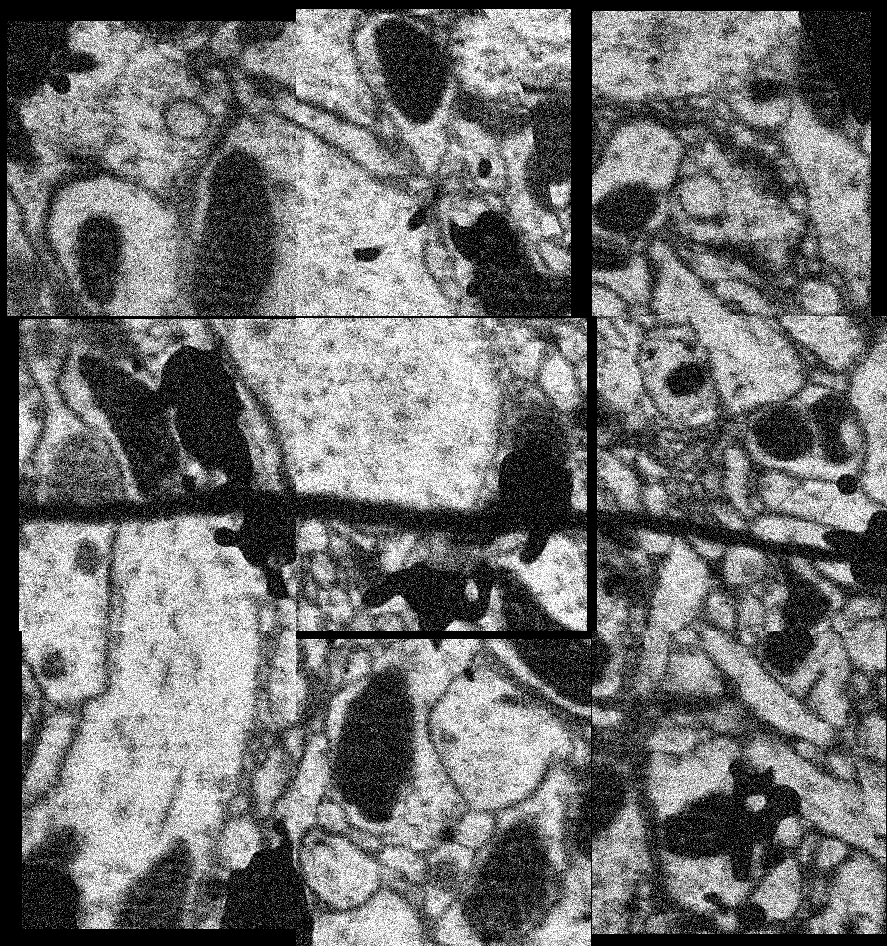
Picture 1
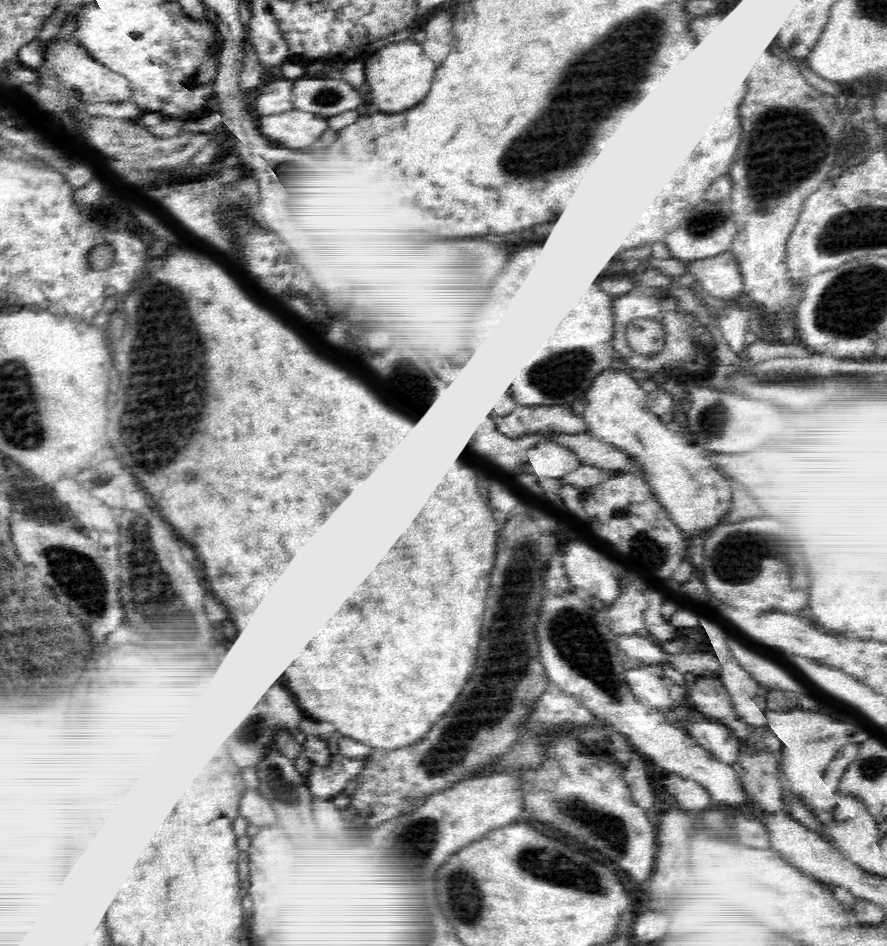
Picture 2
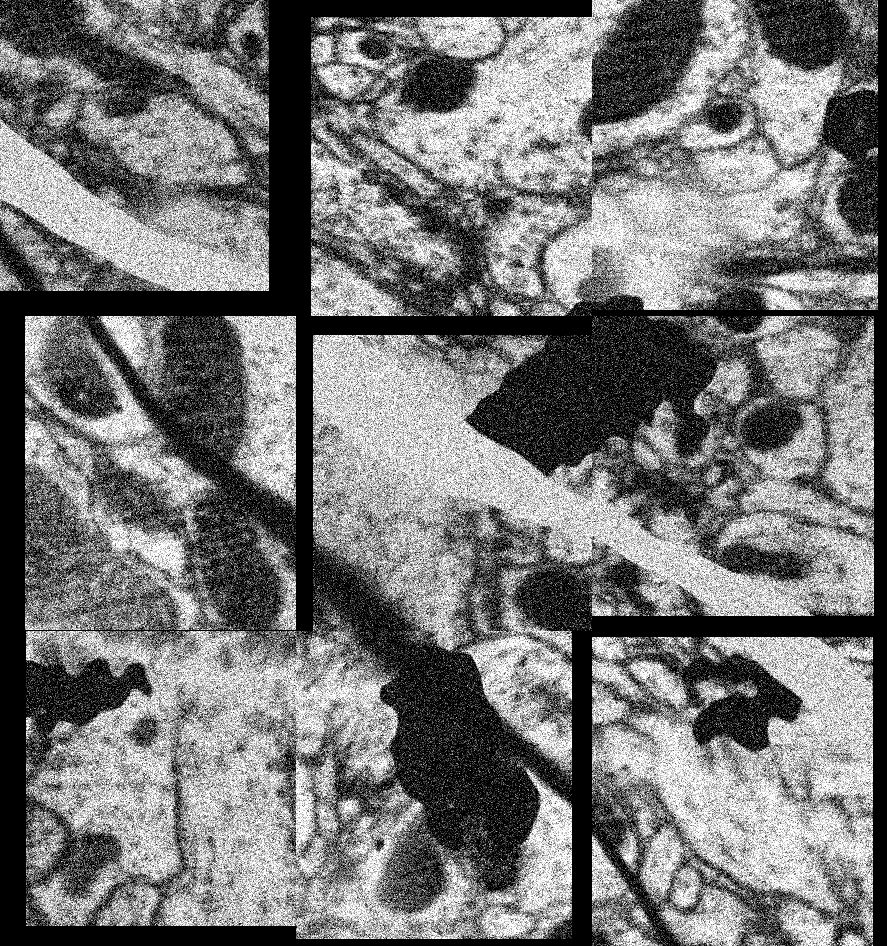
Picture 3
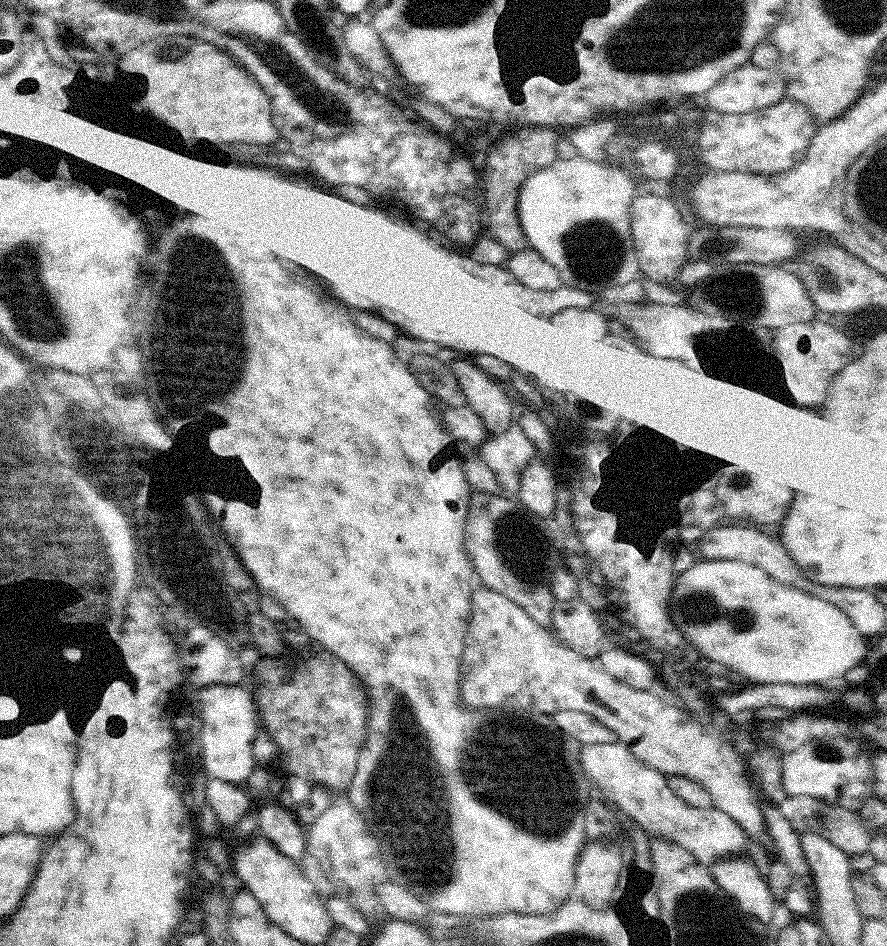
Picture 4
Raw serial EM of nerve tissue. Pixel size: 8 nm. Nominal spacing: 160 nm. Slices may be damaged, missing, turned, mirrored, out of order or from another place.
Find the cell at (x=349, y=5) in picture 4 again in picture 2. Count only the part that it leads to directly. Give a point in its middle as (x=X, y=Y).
(x=297, y=129)

